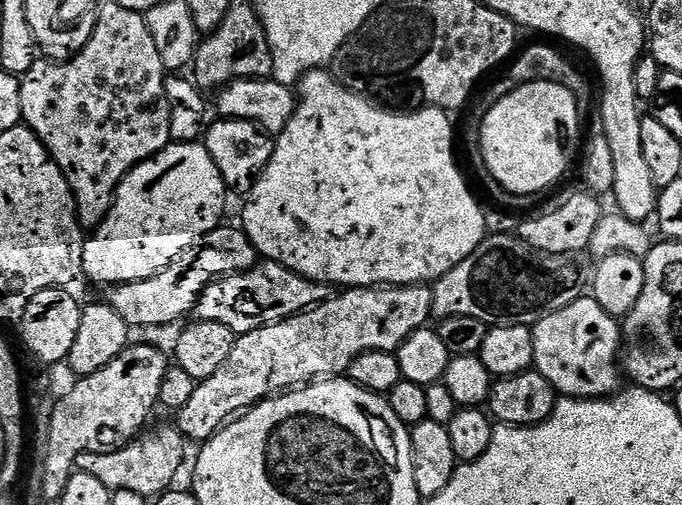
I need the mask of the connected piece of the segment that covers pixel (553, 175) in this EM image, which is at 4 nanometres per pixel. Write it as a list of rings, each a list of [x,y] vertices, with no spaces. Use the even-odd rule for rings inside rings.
[[[534,82],[533,84],[521,84],[519,86],[513,87],[511,89],[512,93],[509,94],[509,96],[504,96],[501,98],[500,101],[497,102],[496,105],[493,106],[492,109],[489,110],[488,113],[485,114],[484,116],[484,121],[481,122],[480,124],[480,156],[482,159],[484,159],[484,164],[486,167],[488,167],[488,172],[490,175],[493,176],[494,179],[497,180],[498,183],[501,184],[502,187],[505,188],[506,191],[508,192],[513,192],[514,195],[516,196],[532,196],[535,194],[535,192],[544,192],[547,190],[548,187],[551,186],[551,184],[556,184],[559,182],[560,179],[563,178],[564,176],[564,171],[567,170],[568,168],[568,163],[571,162],[572,160],[572,151],[579,149],[582,144],[582,136],[580,140],[580,120],[582,120],[582,113],[578,110],[578,106],[576,105],[576,99],[574,98],[574,94],[570,94],[570,90],[566,90],[562,86],[558,86],[554,82]]]

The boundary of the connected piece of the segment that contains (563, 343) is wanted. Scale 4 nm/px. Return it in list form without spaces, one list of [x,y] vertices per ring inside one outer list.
[[[585,294],[542,318],[532,328],[534,368],[546,377],[564,398],[599,400],[621,391],[622,328],[617,317],[606,314],[602,306]]]

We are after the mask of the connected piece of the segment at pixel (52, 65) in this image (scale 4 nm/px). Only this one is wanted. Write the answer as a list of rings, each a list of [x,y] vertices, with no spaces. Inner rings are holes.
[[[108,2],[96,16],[97,26],[93,36],[86,46],[75,57],[64,63],[49,62],[47,59],[37,59],[34,66],[21,79],[22,86],[22,114],[23,123],[46,146],[46,150],[52,155],[52,160],[62,170],[66,182],[70,182],[70,190],[76,199],[76,215],[80,217],[80,223],[85,229],[94,230],[106,218],[106,214],[112,208],[112,199],[120,183],[126,178],[131,168],[137,168],[143,160],[156,156],[163,148],[167,148],[172,135],[170,134],[170,106],[166,98],[166,70],[162,66],[162,58],[158,58],[158,46],[154,46],[154,34],[150,34],[150,26],[145,13],[126,10],[126,6],[118,6],[115,2]]]

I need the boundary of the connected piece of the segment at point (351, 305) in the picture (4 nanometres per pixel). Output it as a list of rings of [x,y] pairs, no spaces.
[[[373,286],[371,288],[350,288],[339,293],[341,296],[333,295],[322,304],[317,304],[308,309],[307,312],[299,312],[297,316],[292,316],[288,320],[280,320],[276,324],[271,324],[265,328],[254,330],[245,336],[237,336],[234,350],[230,350],[230,358],[226,362],[226,366],[222,366],[222,370],[218,370],[218,374],[214,374],[210,378],[199,381],[194,390],[194,398],[190,398],[190,402],[186,402],[186,406],[182,406],[180,412],[175,413],[174,420],[181,432],[189,441],[197,440],[203,442],[212,439],[221,428],[225,427],[229,422],[244,415],[248,409],[254,405],[260,404],[263,400],[274,396],[279,396],[289,390],[295,390],[301,386],[307,386],[321,378],[340,378],[347,373],[350,365],[354,362],[354,358],[358,358],[364,352],[391,352],[395,353],[397,348],[402,346],[402,342],[406,342],[406,338],[410,338],[410,334],[417,332],[419,328],[425,327],[433,319],[432,315],[432,290],[428,286]]]

